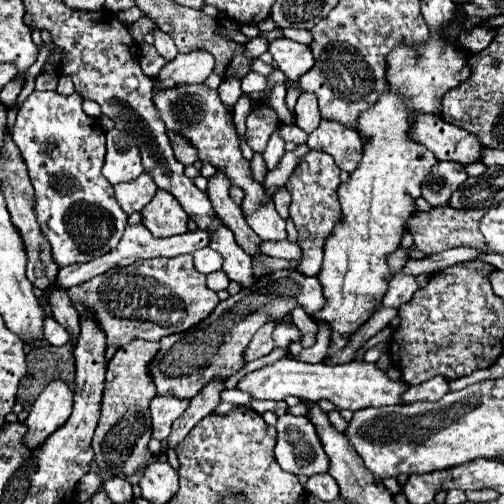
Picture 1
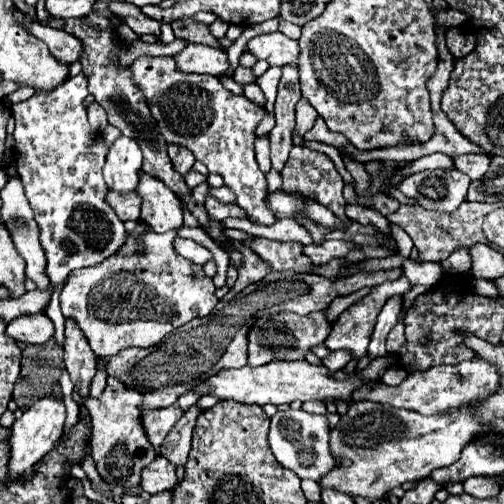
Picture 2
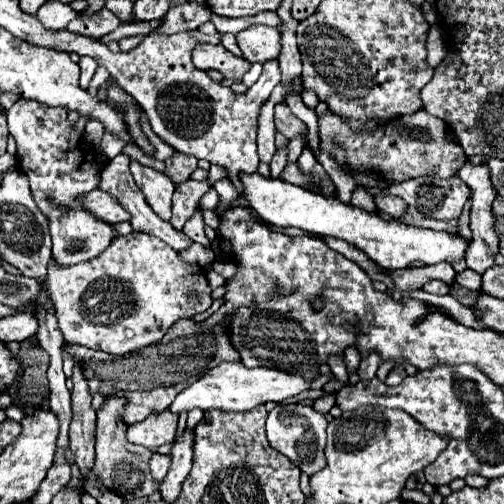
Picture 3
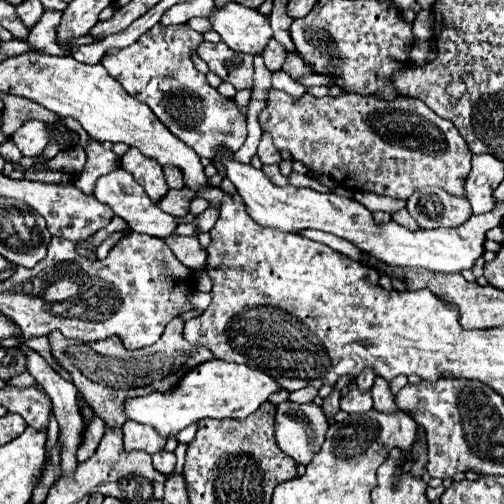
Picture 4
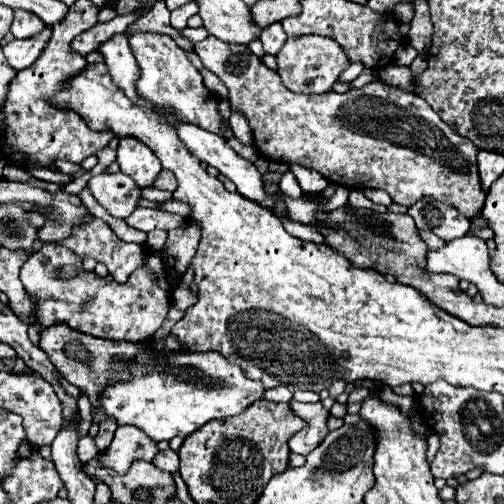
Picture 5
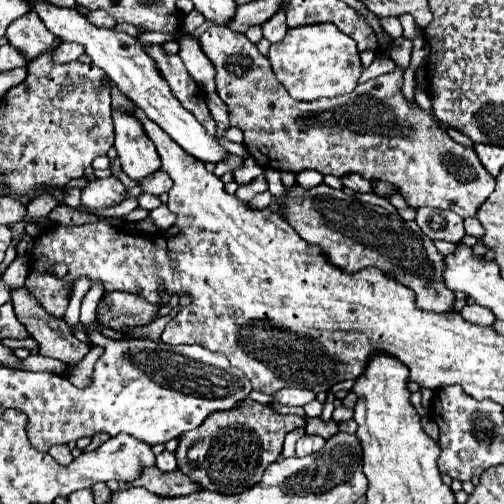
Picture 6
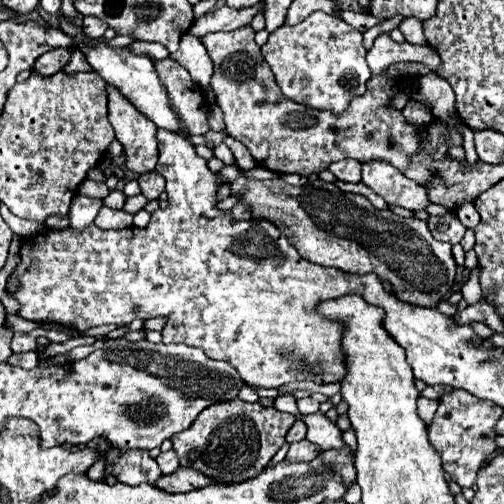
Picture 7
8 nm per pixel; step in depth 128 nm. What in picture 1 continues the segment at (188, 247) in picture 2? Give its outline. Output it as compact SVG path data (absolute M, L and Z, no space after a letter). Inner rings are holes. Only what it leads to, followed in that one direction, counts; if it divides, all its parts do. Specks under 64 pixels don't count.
M210 246L202 248L200 252L194 252L194 266L202 274L210 274L222 268L222 256L214 252Z

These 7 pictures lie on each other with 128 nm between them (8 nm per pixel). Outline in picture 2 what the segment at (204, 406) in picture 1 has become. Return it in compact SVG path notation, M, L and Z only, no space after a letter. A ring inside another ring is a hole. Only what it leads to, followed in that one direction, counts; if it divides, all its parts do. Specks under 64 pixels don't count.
M192 406L178 420L178 424L172 428L172 432L168 434L168 438L160 446L160 454L168 462L172 462L176 466L184 466L188 462L188 452L192 450L192 434L194 434L194 424L196 424L198 414L200 414L198 406Z

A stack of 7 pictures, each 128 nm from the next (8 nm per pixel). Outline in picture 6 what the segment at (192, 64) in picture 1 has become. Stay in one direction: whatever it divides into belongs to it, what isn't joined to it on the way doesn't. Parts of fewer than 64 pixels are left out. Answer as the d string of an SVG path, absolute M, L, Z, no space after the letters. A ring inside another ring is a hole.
M212 24L200 36L200 46L216 68L216 92L222 98L222 102L228 106L230 126L242 130L244 146L248 154L262 168L272 168L278 172L292 172L292 174L300 174L302 170L316 170L320 174L332 174L338 178L350 172L358 172L366 180L380 178L398 186L400 194L414 208L430 206L440 210L452 210L462 218L474 216L480 204L492 194L496 186L496 178L488 176L488 170L480 164L472 148L464 148L456 144L446 134L446 130L442 132L440 126L436 126L432 118L418 104L410 104L404 100L400 92L402 74L410 64L410 50L412 50L412 42L404 36L394 40L390 51L390 59L398 64L394 72L358 84L352 94L336 96L332 100L320 98L314 102L298 102L290 98L284 86L276 80L268 58L258 52L256 44L252 44L246 38L246 34L238 34L226 26Z

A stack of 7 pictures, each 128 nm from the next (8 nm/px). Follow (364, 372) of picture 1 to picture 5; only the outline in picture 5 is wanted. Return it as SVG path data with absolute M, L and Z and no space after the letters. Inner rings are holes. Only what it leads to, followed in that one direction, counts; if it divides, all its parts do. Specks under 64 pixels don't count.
M142 348L136 358L128 362L112 360L112 366L126 366L130 380L108 382L104 386L98 406L92 406L92 422L100 424L104 418L114 418L118 426L136 426L154 442L172 440L174 436L186 438L208 420L240 414L264 394L258 380L246 378L242 368L230 364L220 352L158 352Z

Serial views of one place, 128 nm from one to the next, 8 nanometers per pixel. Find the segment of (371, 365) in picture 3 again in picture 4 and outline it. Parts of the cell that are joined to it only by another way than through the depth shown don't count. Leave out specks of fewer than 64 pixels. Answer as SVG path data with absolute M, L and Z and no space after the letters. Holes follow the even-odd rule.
M366 370L364 374L360 374L354 382L356 382L356 386L358 386L358 390L364 390L364 392L368 392L370 388L372 388L372 384L374 384L374 378L376 378L376 374L372 372L372 370Z

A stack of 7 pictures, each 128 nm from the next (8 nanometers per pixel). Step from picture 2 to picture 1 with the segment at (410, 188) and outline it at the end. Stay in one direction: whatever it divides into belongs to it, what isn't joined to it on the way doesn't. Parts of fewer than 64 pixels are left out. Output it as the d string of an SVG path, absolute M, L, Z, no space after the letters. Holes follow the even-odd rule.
M438 162L432 172L428 174L428 180L424 180L422 198L432 206L446 206L452 192L464 184L468 174L464 172L464 166L458 162Z

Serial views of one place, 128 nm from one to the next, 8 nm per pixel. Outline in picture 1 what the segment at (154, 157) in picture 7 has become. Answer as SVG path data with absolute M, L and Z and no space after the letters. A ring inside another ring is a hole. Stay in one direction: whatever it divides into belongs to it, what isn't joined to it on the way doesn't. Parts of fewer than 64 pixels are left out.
M158 190L156 196L140 214L142 214L142 224L156 238L166 238L186 232L188 214L180 208L180 204L176 204L176 198L170 192Z

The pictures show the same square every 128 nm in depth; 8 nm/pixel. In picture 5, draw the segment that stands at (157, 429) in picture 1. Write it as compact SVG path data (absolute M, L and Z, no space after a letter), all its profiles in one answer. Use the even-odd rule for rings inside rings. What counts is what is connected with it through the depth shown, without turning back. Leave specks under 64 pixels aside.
M122 426L116 430L112 444L104 452L98 452L96 462L100 462L100 466L112 468L118 474L124 474L134 460L150 462L156 452L156 442L150 440L142 430L136 426Z

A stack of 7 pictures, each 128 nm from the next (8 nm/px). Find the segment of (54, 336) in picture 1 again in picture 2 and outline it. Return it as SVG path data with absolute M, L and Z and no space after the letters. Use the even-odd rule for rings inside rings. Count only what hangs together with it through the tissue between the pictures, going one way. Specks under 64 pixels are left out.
M26 314L6 324L8 336L26 344L44 344L54 334L54 324L48 316Z

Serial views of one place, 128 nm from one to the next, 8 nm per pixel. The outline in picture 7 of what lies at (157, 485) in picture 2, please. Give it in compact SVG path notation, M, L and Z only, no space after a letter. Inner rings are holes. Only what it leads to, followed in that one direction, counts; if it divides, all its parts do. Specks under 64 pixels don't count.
M172 450L162 452L162 454L156 458L156 462L158 462L158 466L160 466L162 474L172 474L172 472L176 472L176 468L180 468L178 456L176 456Z

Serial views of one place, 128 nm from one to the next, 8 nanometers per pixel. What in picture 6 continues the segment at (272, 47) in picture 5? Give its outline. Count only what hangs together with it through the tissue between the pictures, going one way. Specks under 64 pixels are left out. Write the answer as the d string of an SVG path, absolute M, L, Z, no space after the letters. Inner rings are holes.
M286 4L280 6L280 10L276 12L276 16L272 16L270 20L266 20L262 24L262 30L264 30L264 38L270 40L272 44L274 42L280 42L288 30L286 26Z

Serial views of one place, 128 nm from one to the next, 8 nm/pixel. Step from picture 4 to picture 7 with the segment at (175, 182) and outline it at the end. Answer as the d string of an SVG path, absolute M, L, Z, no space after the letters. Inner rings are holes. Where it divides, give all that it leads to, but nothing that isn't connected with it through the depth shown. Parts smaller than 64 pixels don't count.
M146 172L146 174L140 174L138 178L142 194L148 200L158 200L158 196L164 192L164 182L166 182L164 176L158 172Z

